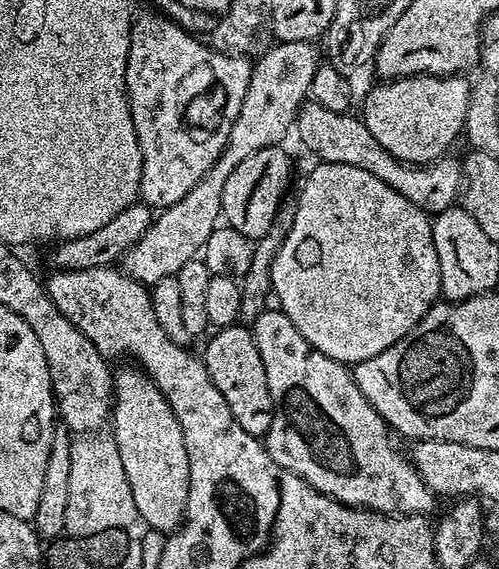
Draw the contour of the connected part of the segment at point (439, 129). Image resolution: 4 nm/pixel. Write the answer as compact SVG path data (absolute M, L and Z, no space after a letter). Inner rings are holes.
M462 75L454 76L401 76L398 80L383 80L376 88L371 88L367 92L367 97L363 100L363 112L361 119L363 125L393 154L398 160L403 160L406 164L428 165L432 160L439 159L448 151L447 148L455 139L460 139L463 132L463 123L467 121L467 107L471 101L470 83L463 81Z

